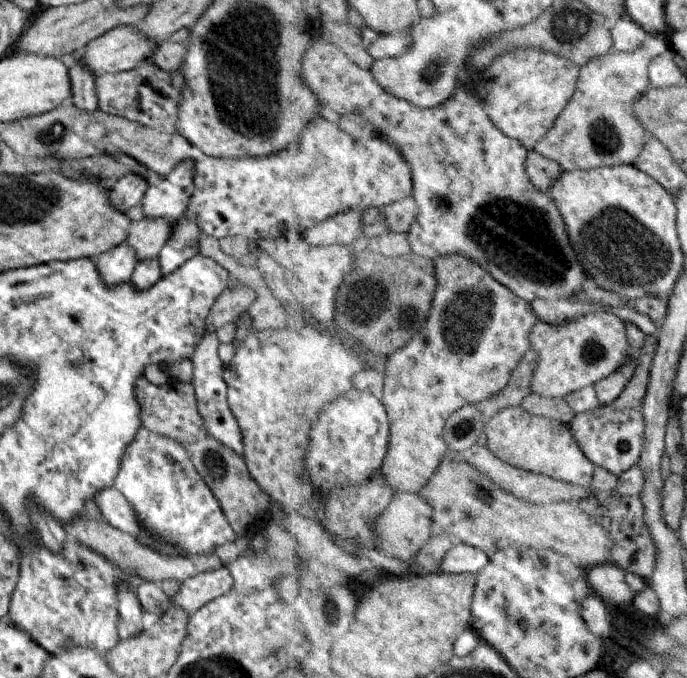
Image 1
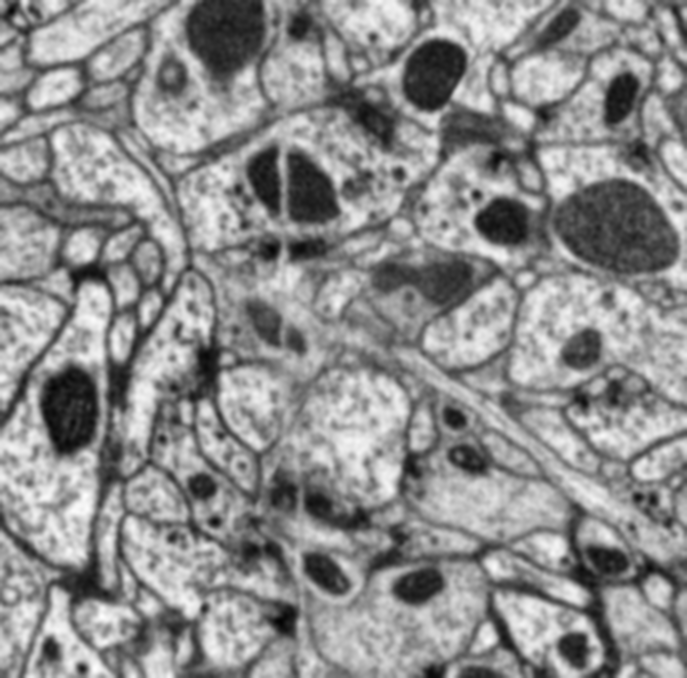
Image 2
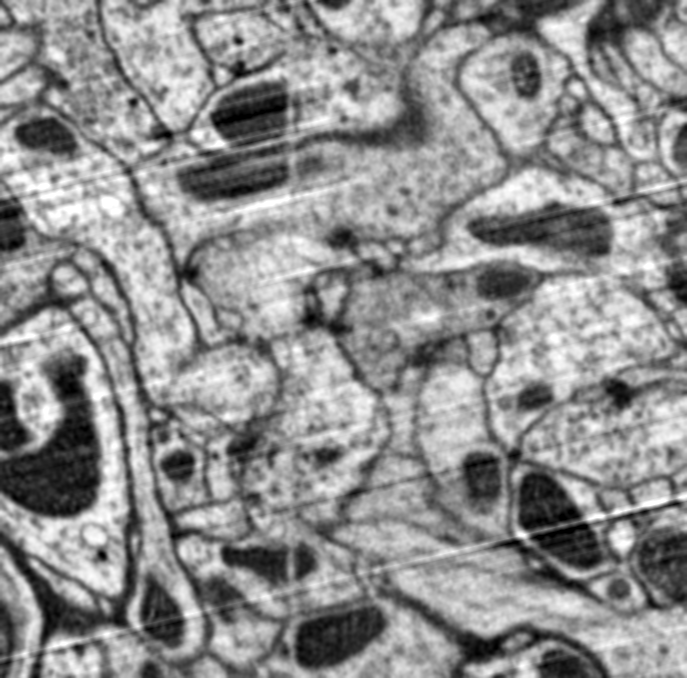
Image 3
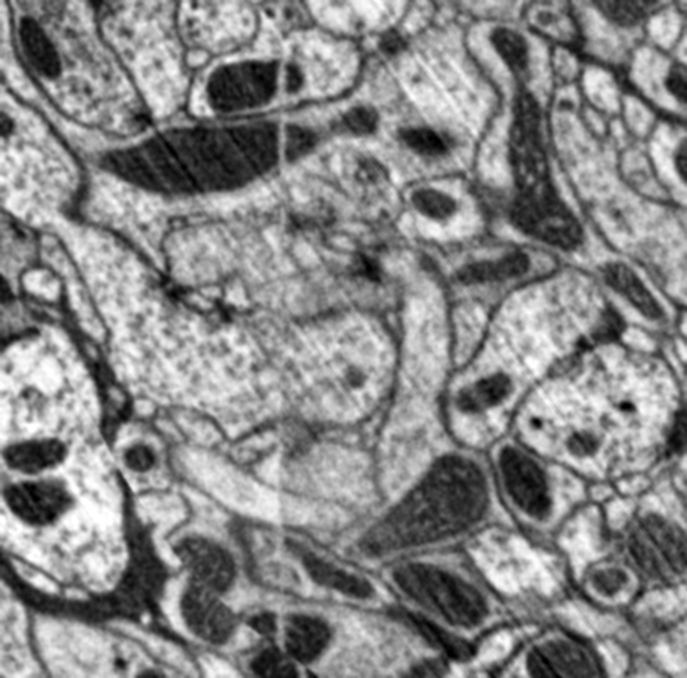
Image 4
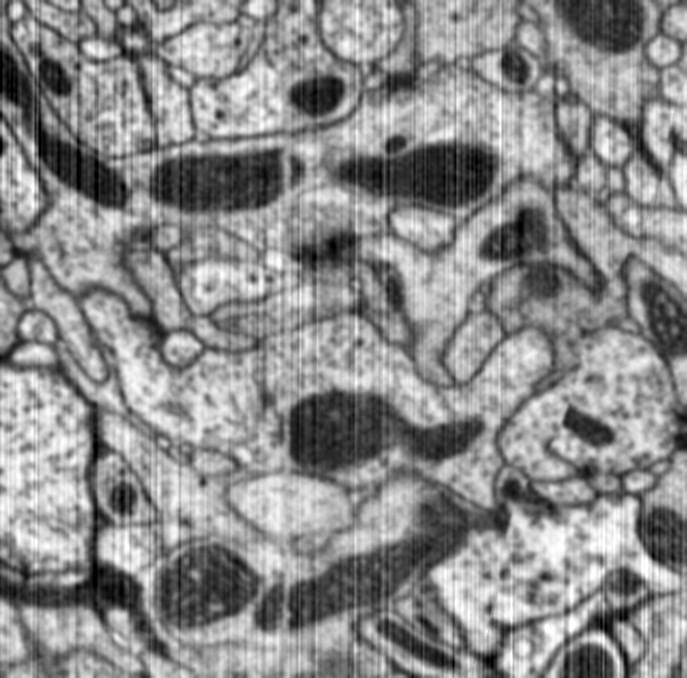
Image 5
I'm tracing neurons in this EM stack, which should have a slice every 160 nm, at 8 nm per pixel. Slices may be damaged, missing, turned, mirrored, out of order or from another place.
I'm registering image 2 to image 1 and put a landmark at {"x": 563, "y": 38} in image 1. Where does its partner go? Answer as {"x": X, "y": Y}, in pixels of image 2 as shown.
{"x": 571, "y": 22}

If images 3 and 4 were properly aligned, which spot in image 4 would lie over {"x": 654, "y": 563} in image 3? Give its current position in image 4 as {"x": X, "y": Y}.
{"x": 643, "y": 550}

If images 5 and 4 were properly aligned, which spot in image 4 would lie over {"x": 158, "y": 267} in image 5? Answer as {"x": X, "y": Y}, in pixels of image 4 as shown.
{"x": 153, "y": 237}

